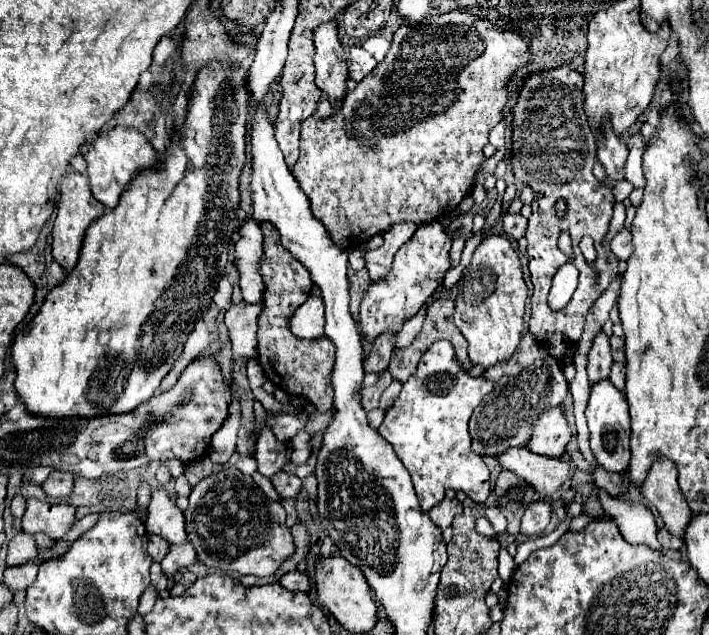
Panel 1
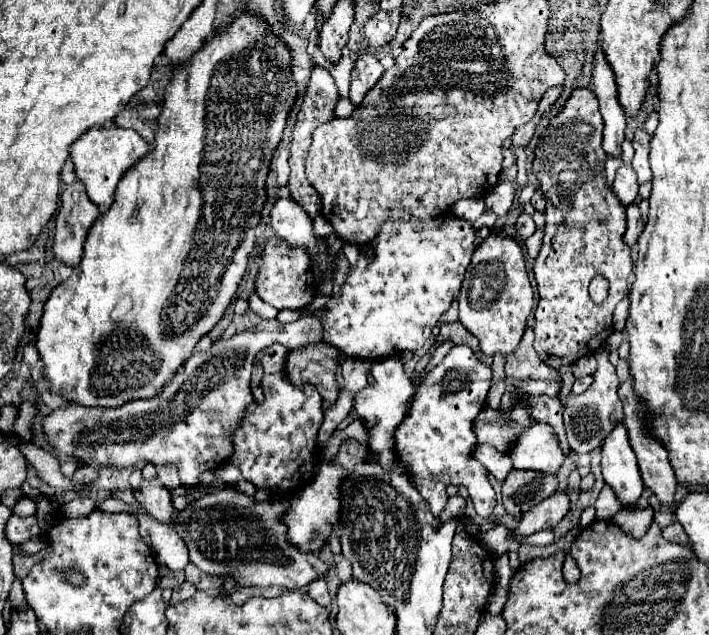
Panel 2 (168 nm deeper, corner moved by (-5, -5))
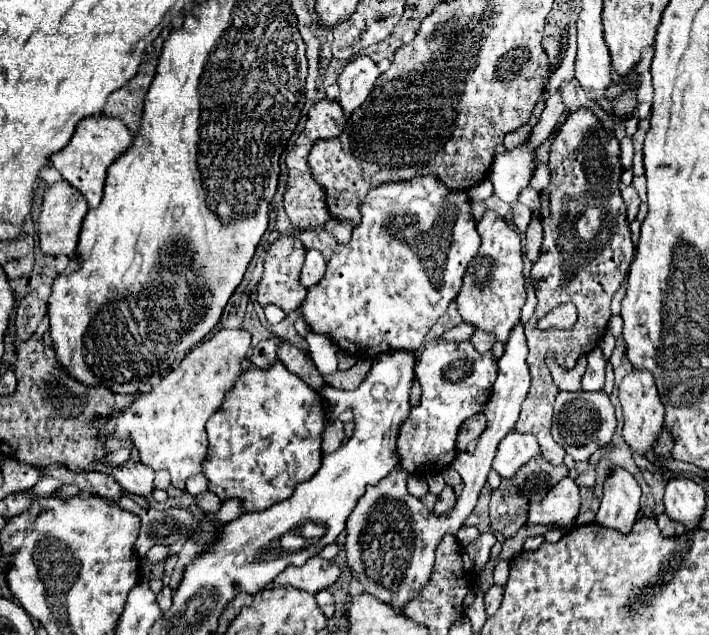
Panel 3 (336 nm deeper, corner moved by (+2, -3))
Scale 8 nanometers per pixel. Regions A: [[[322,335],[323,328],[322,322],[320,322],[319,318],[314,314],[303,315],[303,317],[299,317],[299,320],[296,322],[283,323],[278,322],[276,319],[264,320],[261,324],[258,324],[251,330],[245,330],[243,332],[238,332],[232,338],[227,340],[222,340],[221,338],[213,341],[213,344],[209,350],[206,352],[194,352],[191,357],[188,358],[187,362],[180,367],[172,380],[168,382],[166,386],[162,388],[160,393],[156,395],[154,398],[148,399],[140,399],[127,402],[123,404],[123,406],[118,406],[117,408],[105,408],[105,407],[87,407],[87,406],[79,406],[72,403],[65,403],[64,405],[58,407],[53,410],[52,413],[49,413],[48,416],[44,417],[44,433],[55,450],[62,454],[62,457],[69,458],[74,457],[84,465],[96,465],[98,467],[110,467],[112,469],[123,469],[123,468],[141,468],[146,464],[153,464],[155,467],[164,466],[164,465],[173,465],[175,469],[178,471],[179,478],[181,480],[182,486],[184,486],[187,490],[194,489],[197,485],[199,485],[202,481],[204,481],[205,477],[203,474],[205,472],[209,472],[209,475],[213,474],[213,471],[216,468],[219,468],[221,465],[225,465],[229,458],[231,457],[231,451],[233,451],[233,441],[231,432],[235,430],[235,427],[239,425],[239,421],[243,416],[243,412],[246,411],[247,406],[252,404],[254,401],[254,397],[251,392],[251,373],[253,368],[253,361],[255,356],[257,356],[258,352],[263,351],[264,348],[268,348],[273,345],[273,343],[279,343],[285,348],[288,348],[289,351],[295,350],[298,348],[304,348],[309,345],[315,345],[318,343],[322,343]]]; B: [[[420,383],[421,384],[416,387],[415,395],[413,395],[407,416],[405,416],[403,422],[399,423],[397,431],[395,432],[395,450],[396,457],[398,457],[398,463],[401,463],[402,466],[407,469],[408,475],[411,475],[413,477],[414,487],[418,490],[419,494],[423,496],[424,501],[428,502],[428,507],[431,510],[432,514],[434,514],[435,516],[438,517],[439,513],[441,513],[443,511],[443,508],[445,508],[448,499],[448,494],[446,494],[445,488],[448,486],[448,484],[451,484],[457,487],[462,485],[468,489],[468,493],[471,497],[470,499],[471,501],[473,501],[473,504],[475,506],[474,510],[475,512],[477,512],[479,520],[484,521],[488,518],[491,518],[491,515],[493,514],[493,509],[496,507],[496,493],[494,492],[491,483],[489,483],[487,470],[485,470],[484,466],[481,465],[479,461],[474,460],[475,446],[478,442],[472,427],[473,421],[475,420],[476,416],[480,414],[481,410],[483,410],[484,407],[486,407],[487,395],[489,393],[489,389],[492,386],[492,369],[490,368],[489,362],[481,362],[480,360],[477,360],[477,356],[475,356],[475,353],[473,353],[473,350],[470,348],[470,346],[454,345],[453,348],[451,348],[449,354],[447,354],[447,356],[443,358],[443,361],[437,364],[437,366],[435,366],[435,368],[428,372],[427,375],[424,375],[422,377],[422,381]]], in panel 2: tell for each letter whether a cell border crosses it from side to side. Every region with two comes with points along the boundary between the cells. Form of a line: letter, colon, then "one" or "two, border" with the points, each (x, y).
A: one
B: one

